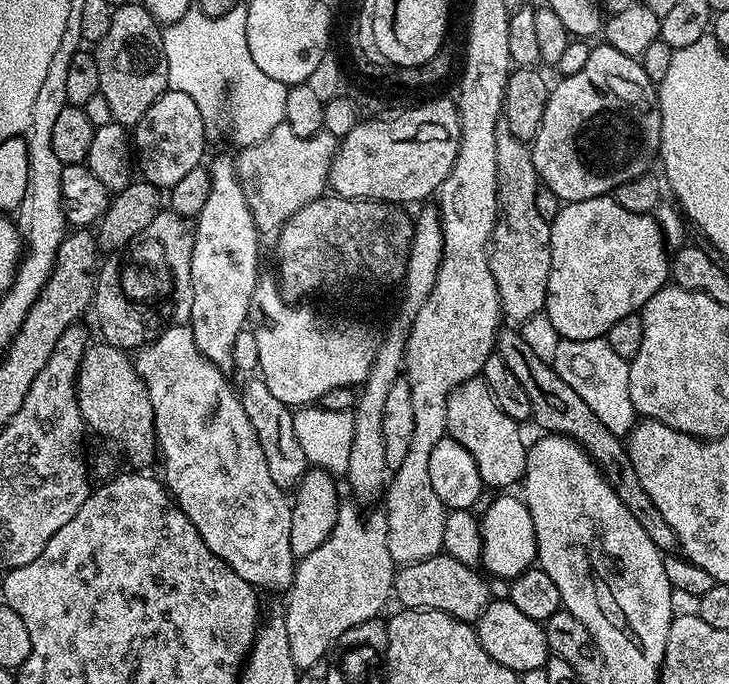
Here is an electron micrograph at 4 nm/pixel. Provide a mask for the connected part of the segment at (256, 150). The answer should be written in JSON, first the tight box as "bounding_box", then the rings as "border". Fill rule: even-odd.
{"bounding_box":[236,124,338,234],"border":[[[279,124],[262,142],[240,148],[236,157],[238,182],[246,194],[256,230],[275,234],[299,208],[325,195],[329,187],[328,171],[338,151],[337,137],[323,130],[312,136],[299,136],[288,124]]]}

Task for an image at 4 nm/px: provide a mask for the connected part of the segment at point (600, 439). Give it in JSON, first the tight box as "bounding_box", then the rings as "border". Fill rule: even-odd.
{"bounding_box":[495,327,678,554],"border":[[[505,327],[497,335],[495,351],[502,358],[502,362],[506,362],[506,366],[510,366],[510,370],[514,370],[518,382],[522,382],[522,387],[525,388],[526,395],[530,398],[530,410],[534,424],[544,428],[540,430],[545,433],[570,436],[584,445],[592,456],[593,462],[604,473],[606,482],[610,482],[614,494],[618,494],[618,498],[622,498],[627,503],[630,514],[634,514],[634,518],[638,518],[638,526],[642,526],[642,530],[646,530],[650,542],[654,542],[654,546],[658,546],[660,551],[665,554],[675,553],[678,541],[674,530],[670,530],[666,518],[662,518],[662,514],[658,514],[658,506],[654,506],[654,502],[650,502],[646,490],[642,490],[642,482],[638,482],[638,474],[634,474],[634,466],[628,457],[625,441],[621,437],[615,436],[610,430],[606,430],[606,426],[602,426],[602,422],[598,422],[594,410],[590,410],[590,406],[586,406],[586,402],[582,402],[582,398],[578,398],[578,393],[570,386],[566,386],[566,382],[562,382],[562,378],[558,378],[558,374],[553,370],[549,361],[538,358],[538,354],[534,354],[534,350],[530,350],[526,338],[522,338],[519,330],[515,327],[507,328]]]}

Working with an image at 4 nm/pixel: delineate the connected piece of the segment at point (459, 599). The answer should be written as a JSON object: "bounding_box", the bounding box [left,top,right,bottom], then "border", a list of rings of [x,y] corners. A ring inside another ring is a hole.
{"bounding_box":[392,554,490,622],"border":[[[447,554],[431,556],[422,562],[403,565],[392,582],[394,600],[408,610],[445,612],[459,620],[475,622],[486,610],[490,584],[479,576],[477,569]]]}

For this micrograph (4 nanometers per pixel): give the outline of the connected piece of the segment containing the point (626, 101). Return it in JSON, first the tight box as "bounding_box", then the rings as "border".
{"bounding_box":[530,42,662,202],"border":[[[603,42],[597,43],[592,48],[590,58],[586,58],[586,66],[578,70],[578,74],[570,74],[555,81],[554,87],[549,91],[548,101],[546,102],[546,114],[542,114],[542,126],[538,130],[536,137],[530,142],[532,149],[532,161],[539,183],[548,187],[557,195],[561,202],[582,202],[586,198],[598,198],[615,193],[618,186],[630,182],[634,178],[645,175],[648,168],[657,159],[660,150],[660,135],[662,134],[662,114],[660,113],[660,102],[658,99],[658,88],[655,83],[645,82],[640,77],[644,76],[644,68],[639,59],[635,56],[622,54],[622,50],[614,50],[614,46]]]}

